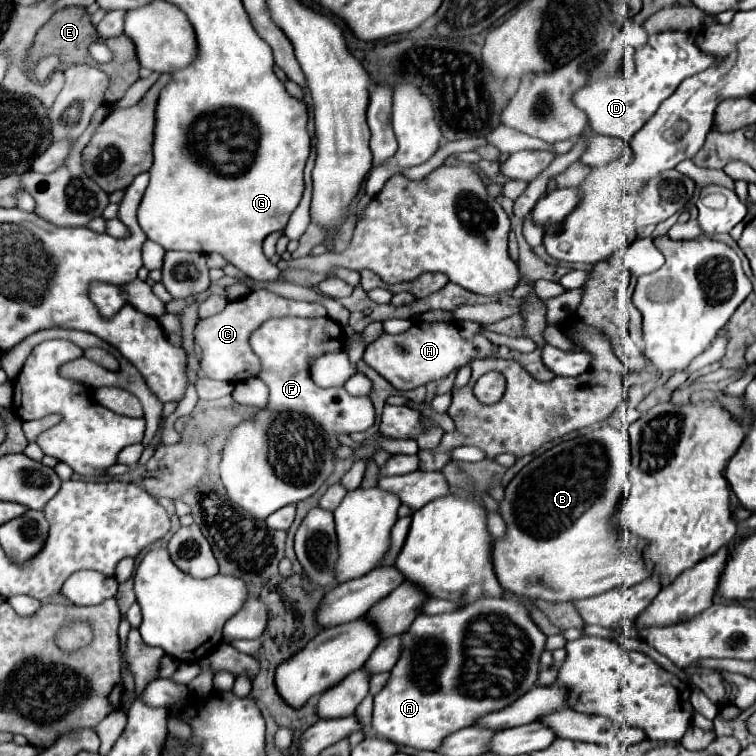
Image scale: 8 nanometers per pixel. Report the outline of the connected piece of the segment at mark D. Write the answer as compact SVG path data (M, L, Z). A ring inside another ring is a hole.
M665 31L659 35L651 35L647 45L637 51L635 61L637 61L637 73L629 85L625 85L625 81L615 77L615 79L593 81L591 85L575 93L575 105L579 105L579 109L587 113L589 127L595 133L631 141L633 135L655 115L661 101L665 101L683 79L701 73L717 59L697 49L693 33Z

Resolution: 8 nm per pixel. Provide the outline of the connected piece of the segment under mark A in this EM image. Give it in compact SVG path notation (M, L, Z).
M485 597L445 615L419 615L403 635L403 653L391 677L375 695L373 729L379 737L413 749L435 751L451 733L475 725L483 715L509 707L537 681L545 635L517 597Z

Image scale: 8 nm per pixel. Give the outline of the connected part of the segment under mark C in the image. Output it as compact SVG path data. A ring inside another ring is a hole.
M251 291L243 299L229 301L221 313L217 313L209 319L199 319L193 335L195 335L195 343L203 351L205 373L211 379L237 383L243 379L257 377L261 373L261 363L249 347L249 335L263 321L273 319L273 317L325 317L325 315L327 315L327 309L321 303L293 301L293 299L285 299L285 297L279 297L269 291ZM245 373L247 373L247 377L245 377Z

